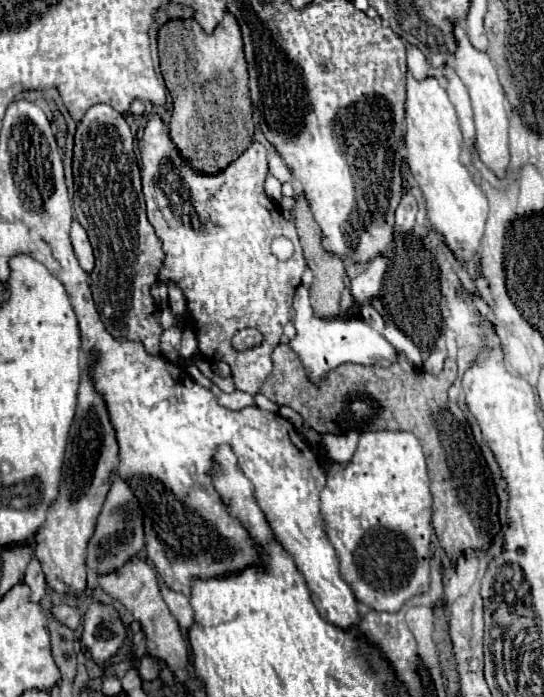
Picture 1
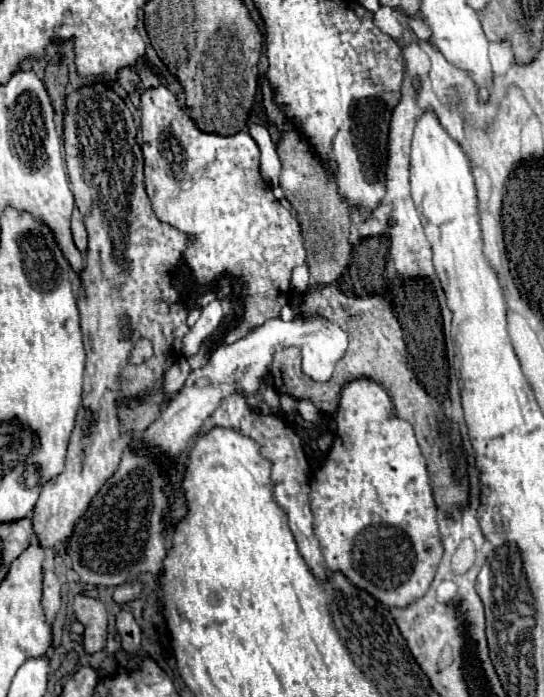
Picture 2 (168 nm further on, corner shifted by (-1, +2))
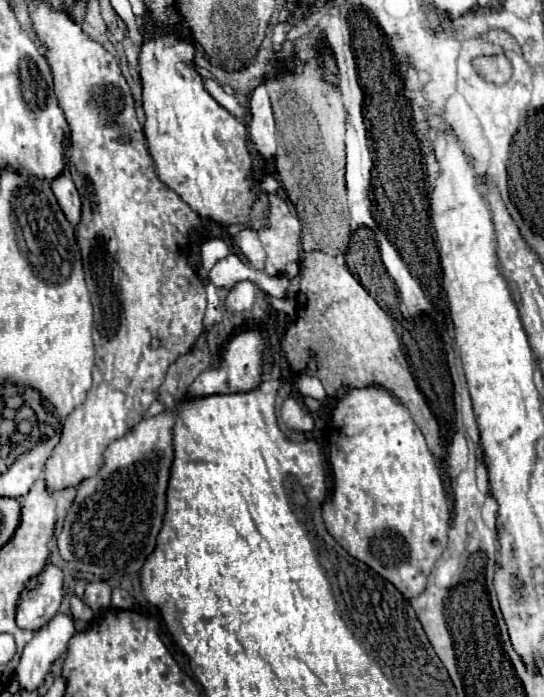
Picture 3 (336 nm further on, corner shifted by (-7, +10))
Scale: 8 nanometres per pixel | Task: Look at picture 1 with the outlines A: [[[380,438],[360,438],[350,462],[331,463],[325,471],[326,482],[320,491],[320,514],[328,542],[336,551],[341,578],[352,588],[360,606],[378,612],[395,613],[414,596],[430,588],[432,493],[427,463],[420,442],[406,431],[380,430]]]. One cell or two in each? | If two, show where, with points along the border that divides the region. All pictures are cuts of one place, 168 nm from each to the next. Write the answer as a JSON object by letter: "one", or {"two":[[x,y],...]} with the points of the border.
{"A":"one"}

